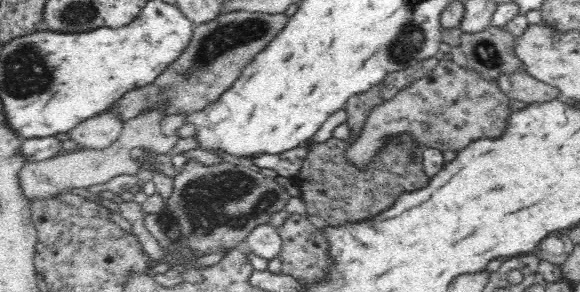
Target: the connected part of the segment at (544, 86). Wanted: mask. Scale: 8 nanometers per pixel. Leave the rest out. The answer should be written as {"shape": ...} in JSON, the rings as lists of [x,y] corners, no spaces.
{"shape":[[[524,70],[514,74],[504,74],[496,82],[506,97],[514,101],[544,104],[562,99],[560,90],[555,86],[528,75]]]}

